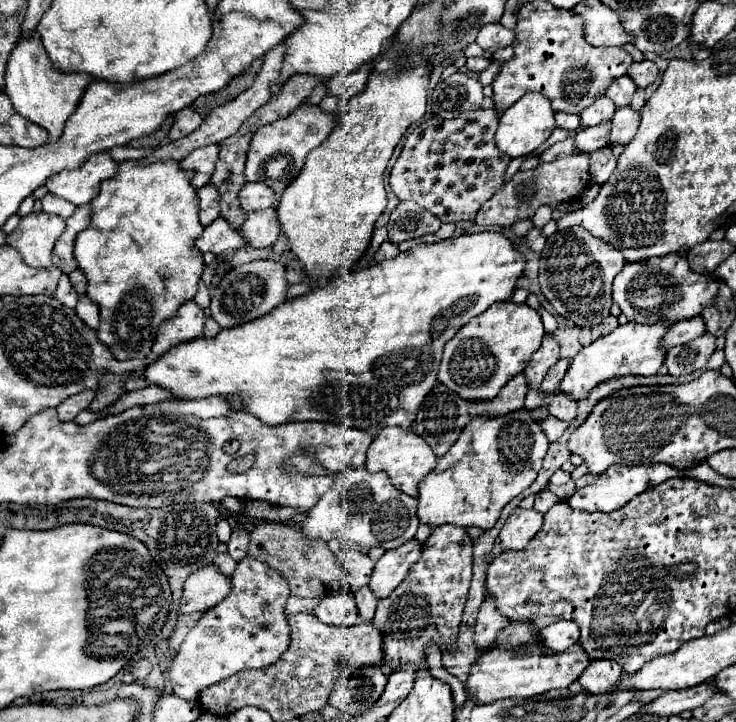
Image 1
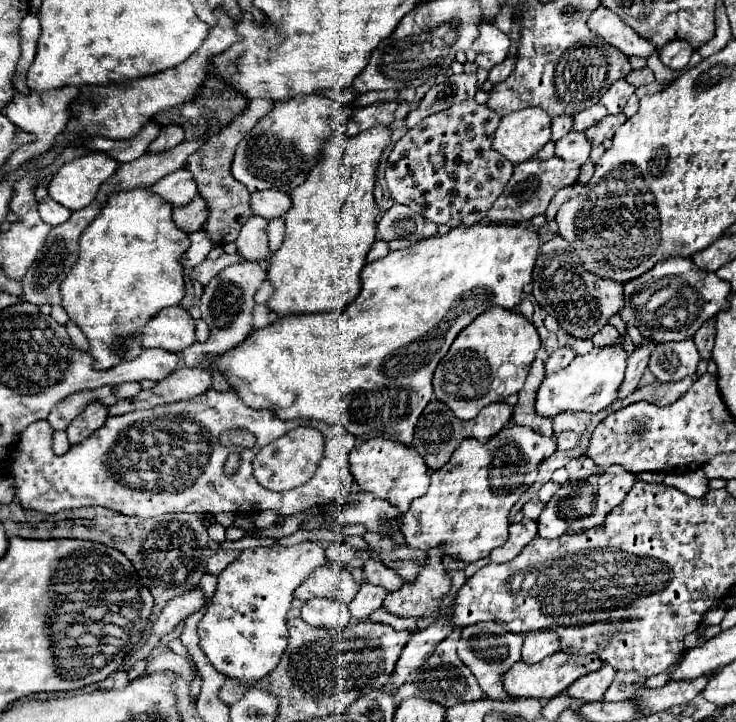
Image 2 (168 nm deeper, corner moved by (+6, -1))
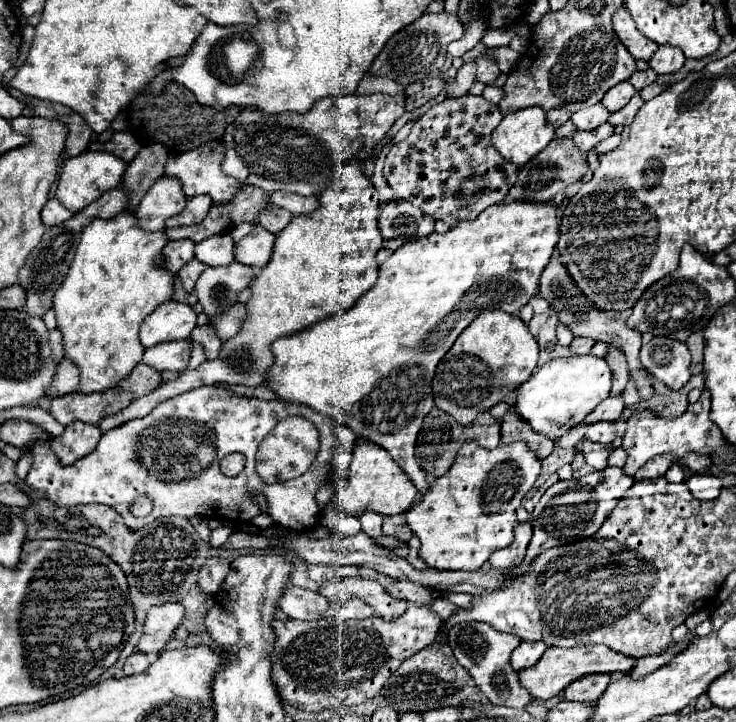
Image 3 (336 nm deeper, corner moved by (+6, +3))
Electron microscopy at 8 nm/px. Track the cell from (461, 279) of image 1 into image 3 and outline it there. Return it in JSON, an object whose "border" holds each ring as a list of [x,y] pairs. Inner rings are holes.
{"border":[[[510,202],[510,204],[494,204],[490,208],[486,208],[476,220],[472,222],[458,222],[456,226],[452,226],[446,234],[430,234],[426,238],[420,238],[420,240],[410,240],[406,242],[402,248],[398,248],[396,252],[392,252],[392,256],[380,264],[378,268],[378,282],[372,286],[370,292],[366,292],[348,312],[342,312],[342,314],[336,314],[336,316],[330,316],[330,318],[324,318],[316,324],[312,324],[310,328],[304,328],[296,334],[290,334],[290,336],[282,336],[278,340],[272,342],[272,354],[274,354],[274,364],[268,368],[266,372],[266,386],[284,402],[290,402],[290,404],[304,404],[316,412],[322,412],[326,416],[332,416],[336,420],[342,420],[350,426],[354,424],[364,424],[364,438],[386,448],[390,452],[390,456],[402,466],[402,470],[410,476],[410,480],[414,482],[414,486],[418,488],[420,494],[424,494],[428,488],[430,488],[430,474],[426,474],[418,462],[416,462],[416,456],[414,456],[414,446],[416,446],[416,436],[418,436],[418,430],[422,426],[422,420],[424,416],[432,410],[434,406],[434,398],[432,398],[432,390],[430,390],[430,384],[432,384],[432,376],[434,376],[434,370],[438,366],[438,362],[442,360],[442,356],[450,350],[450,346],[454,344],[454,340],[462,334],[462,330],[482,312],[482,310],[494,310],[494,308],[500,308],[508,314],[518,314],[518,310],[536,294],[538,290],[538,278],[544,270],[544,266],[548,264],[552,252],[554,252],[554,246],[558,242],[558,226],[560,226],[560,218],[558,218],[558,212],[556,212],[556,206],[552,206],[550,202],[542,202],[542,204],[534,204],[534,202]]]}

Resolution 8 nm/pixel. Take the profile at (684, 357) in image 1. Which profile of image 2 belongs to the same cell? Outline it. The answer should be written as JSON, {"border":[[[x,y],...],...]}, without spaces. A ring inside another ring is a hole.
{"border":[[[692,340],[656,344],[648,360],[648,370],[658,382],[678,382],[696,372],[700,354]]]}

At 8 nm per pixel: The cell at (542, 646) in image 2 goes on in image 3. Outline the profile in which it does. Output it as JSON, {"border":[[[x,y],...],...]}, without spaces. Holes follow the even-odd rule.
{"border":[[[524,640],[524,642],[520,642],[520,646],[514,650],[510,662],[512,662],[514,670],[518,672],[518,670],[522,670],[522,668],[534,666],[534,664],[542,658],[544,652],[546,652],[546,646],[544,646],[542,642],[528,642],[528,640]]]}

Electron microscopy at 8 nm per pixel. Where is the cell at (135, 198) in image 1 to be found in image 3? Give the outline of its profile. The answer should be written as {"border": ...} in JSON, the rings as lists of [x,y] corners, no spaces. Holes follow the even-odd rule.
{"border":[[[124,210],[114,218],[94,218],[90,226],[82,230],[82,240],[76,248],[76,256],[70,264],[70,270],[62,286],[54,294],[54,310],[58,326],[64,334],[64,352],[70,356],[82,370],[80,374],[80,392],[102,392],[116,386],[126,378],[132,368],[140,362],[144,346],[138,338],[138,328],[142,320],[158,308],[158,304],[172,300],[174,296],[174,274],[168,272],[162,264],[162,250],[168,242],[164,230],[148,232],[140,228],[140,220],[134,210]]]}

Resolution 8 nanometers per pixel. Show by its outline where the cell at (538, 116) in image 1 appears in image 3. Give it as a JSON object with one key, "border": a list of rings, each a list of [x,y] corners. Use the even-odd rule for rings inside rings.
{"border":[[[530,106],[504,116],[492,132],[494,148],[512,164],[524,166],[554,140],[554,126],[546,122],[540,106]]]}

